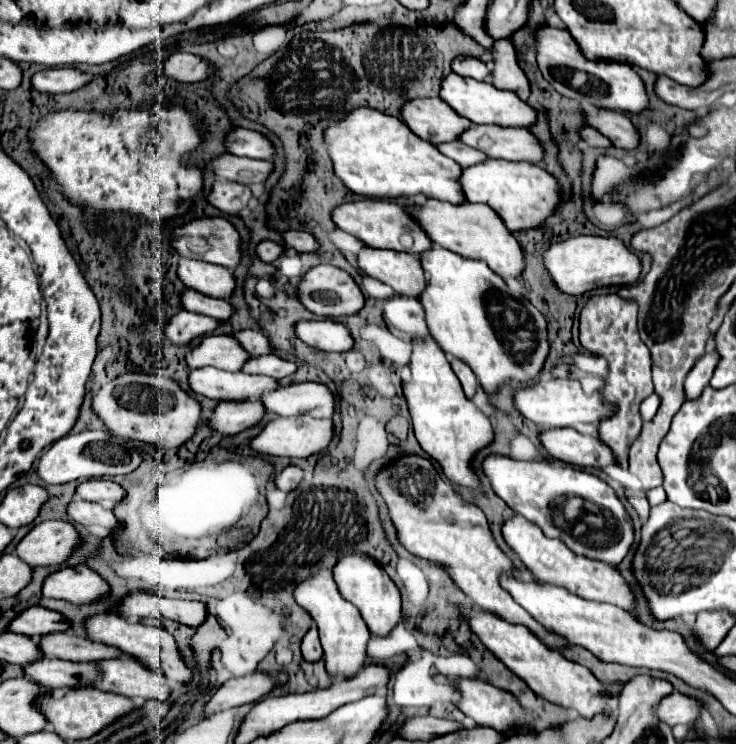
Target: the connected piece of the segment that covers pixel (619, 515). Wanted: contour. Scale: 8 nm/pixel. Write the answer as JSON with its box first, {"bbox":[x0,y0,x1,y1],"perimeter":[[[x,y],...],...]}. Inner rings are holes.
{"bbox":[484,456,634,566],"perimeter":[[[488,456],[484,462],[484,474],[488,476],[494,492],[520,516],[524,516],[530,522],[536,522],[536,526],[548,536],[562,540],[574,554],[600,560],[612,566],[618,566],[626,554],[630,552],[630,546],[634,542],[634,526],[632,518],[622,504],[622,500],[616,496],[616,492],[602,482],[600,478],[576,470],[570,466],[560,464],[542,464],[542,462],[526,462],[526,460],[512,460],[506,456]]]}

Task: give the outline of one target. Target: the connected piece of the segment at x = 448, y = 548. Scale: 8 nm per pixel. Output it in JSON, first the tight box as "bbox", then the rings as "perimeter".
{"bbox":[376,456,570,650],"perimeter":[[[418,456],[398,460],[396,464],[382,470],[376,490],[386,500],[392,522],[398,530],[398,538],[406,550],[420,558],[444,564],[452,580],[474,606],[484,612],[496,612],[496,616],[504,616],[510,624],[526,626],[552,650],[570,646],[568,640],[560,640],[560,636],[544,632],[544,628],[540,628],[540,624],[536,624],[536,620],[532,620],[532,616],[528,616],[528,612],[524,612],[524,608],[512,600],[510,592],[500,586],[500,576],[520,576],[518,568],[494,542],[482,510],[464,504],[460,492],[444,478],[442,470],[436,470],[432,460]]]}

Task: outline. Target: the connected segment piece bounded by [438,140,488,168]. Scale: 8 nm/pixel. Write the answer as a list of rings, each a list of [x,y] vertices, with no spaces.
[[[456,140],[456,142],[440,144],[438,150],[440,150],[444,156],[456,160],[462,168],[468,168],[468,166],[472,166],[472,164],[480,164],[480,160],[488,160],[486,154],[480,154],[476,148],[470,148],[470,146],[466,146],[464,142],[458,142],[458,140]]]

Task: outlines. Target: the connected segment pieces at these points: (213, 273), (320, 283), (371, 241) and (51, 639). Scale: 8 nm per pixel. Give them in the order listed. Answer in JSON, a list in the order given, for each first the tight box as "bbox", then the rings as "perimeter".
[{"bbox":[178,258,236,300],"perimeter":[[[182,258],[178,264],[178,276],[188,288],[212,298],[228,300],[236,288],[236,280],[228,268],[200,260]]]},{"bbox":[298,264,364,318],"perimeter":[[[320,264],[320,266],[308,270],[298,286],[298,292],[300,292],[302,304],[318,316],[332,316],[332,318],[352,316],[364,308],[364,296],[362,296],[360,286],[356,284],[356,280],[348,272],[344,272],[332,264]]]},{"bbox":[332,198,434,256],"perimeter":[[[368,198],[368,200],[342,204],[332,212],[332,220],[336,222],[338,228],[342,228],[344,232],[360,238],[370,248],[390,248],[390,250],[410,252],[410,254],[420,256],[420,254],[428,252],[428,248],[434,246],[428,240],[428,234],[406,212],[406,208],[402,208],[400,204],[390,202],[390,200],[372,200],[372,198]]]},{"bbox":[40,632,128,662],"perimeter":[[[56,632],[56,634],[42,636],[40,648],[46,658],[62,658],[72,662],[100,662],[100,660],[128,656],[128,654],[122,654],[116,646],[92,642],[88,638],[80,638],[70,632]]]}]

